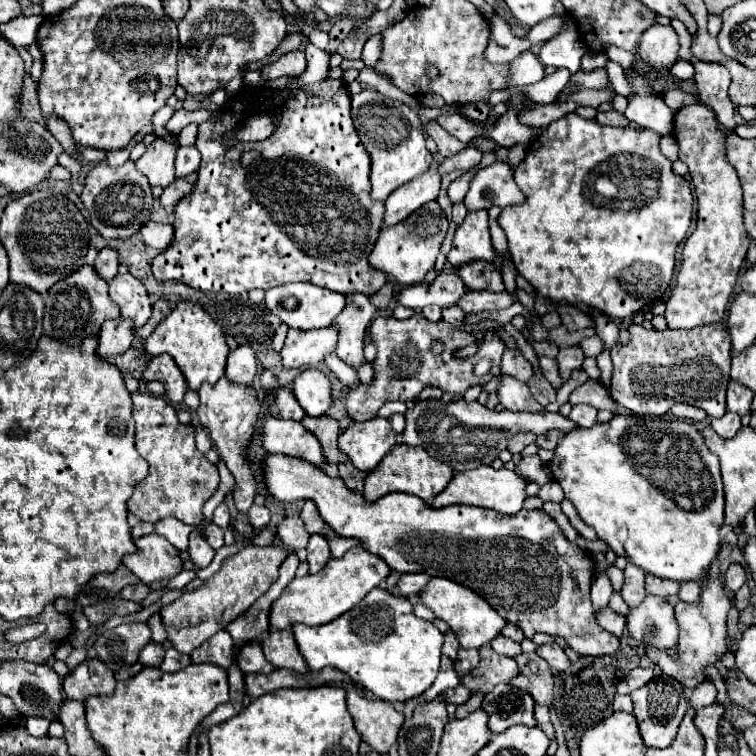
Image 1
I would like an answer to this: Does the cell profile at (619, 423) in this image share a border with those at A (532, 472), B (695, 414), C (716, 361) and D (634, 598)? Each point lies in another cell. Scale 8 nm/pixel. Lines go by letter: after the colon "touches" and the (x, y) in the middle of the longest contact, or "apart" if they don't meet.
A: touches (549, 471)
B: touches (683, 419)
C: touches (650, 416)
D: touches (638, 566)

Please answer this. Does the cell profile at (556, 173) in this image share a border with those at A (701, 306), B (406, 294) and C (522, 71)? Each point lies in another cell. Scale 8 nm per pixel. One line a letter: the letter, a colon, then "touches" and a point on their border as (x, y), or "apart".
A: touches (692, 224)
B: apart
C: apart

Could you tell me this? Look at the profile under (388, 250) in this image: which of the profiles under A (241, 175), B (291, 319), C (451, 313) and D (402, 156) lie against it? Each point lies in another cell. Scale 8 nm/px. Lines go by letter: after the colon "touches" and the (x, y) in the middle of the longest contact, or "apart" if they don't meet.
A: touches (371, 252)
B: apart
C: apart
D: apart

